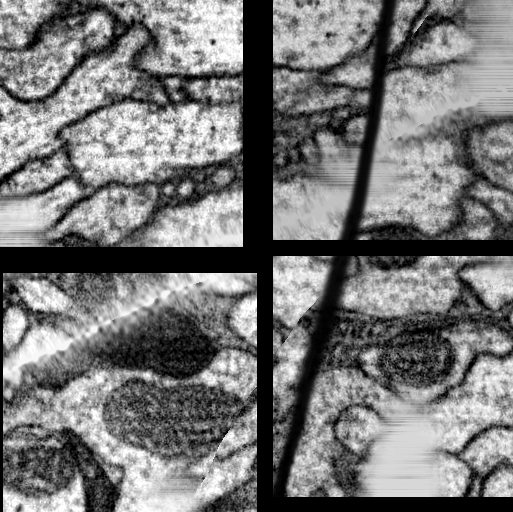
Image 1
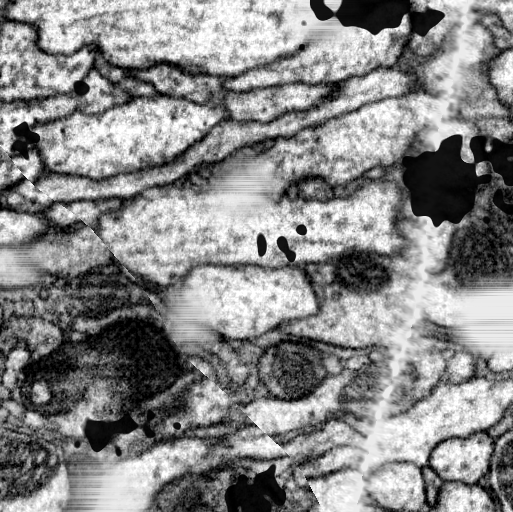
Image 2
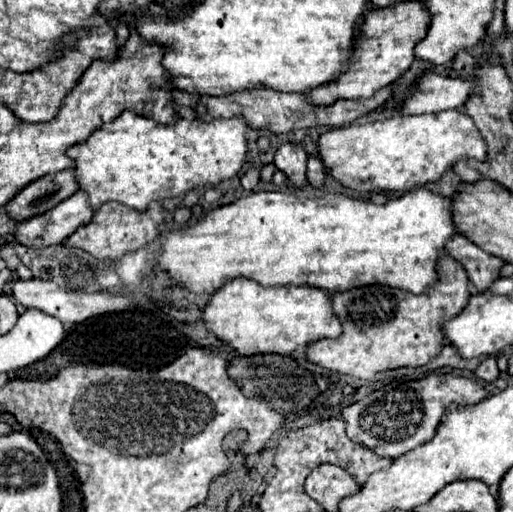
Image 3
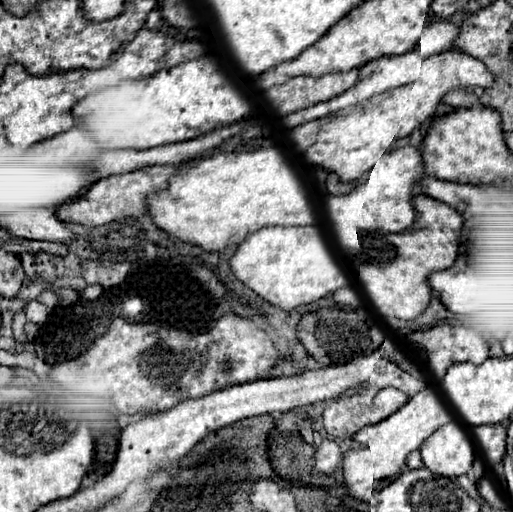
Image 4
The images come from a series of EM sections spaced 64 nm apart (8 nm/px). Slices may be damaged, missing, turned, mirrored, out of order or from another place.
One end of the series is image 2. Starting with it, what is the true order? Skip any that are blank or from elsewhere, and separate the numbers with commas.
2, 4, 1, 3

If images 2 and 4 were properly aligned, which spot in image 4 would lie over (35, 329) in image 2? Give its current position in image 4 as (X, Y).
(56, 285)

